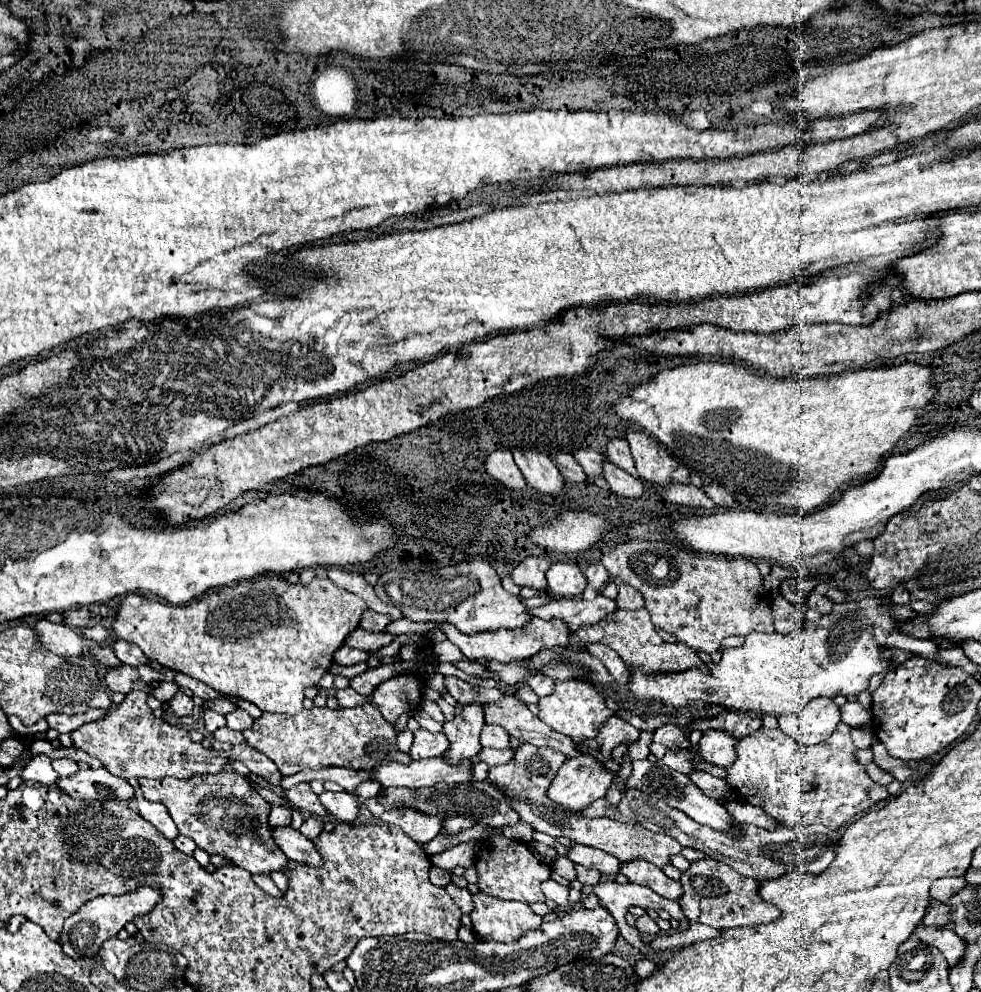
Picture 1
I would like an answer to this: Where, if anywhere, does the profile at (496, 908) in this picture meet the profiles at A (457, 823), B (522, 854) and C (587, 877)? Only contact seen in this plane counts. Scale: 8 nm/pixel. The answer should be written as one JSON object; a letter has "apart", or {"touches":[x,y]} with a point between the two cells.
{"A":"apart","B":{"touches":[503,898]},"C":"apart"}

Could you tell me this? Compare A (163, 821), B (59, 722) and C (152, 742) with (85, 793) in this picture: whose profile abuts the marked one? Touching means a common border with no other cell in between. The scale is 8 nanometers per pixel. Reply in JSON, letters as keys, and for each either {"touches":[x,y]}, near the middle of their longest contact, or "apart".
{"A":{"touches":[133,788]},"B":"apart","C":{"touches":[115,774]}}

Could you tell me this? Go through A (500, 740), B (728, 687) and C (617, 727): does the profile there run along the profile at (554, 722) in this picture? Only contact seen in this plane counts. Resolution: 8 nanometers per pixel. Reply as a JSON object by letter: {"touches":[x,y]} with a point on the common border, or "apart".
{"A":"apart","B":{"touches":[594,686]},"C":{"touches":[601,724]}}

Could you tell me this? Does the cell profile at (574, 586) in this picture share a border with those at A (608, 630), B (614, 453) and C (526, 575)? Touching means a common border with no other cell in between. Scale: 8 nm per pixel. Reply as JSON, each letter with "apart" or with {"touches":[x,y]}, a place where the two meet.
{"A":"apart","B":"apart","C":{"touches":[546,577]}}

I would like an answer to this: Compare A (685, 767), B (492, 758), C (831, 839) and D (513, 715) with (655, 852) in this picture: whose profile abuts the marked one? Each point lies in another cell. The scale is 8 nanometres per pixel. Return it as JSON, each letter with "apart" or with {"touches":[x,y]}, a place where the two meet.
{"A":"apart","B":{"touches":[505,762]},"C":{"touches":[658,832]},"D":{"touches":[546,746]}}

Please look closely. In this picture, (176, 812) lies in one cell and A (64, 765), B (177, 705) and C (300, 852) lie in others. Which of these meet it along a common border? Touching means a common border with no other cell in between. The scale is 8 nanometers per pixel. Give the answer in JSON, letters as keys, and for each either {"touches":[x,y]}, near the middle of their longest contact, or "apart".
{"A":"apart","B":"apart","C":{"touches":[279,846]}}

